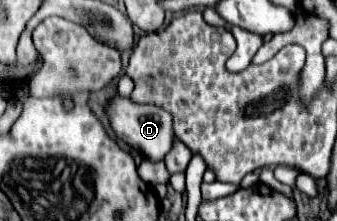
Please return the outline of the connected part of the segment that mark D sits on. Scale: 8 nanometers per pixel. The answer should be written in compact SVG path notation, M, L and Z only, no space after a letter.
M113 98L107 106L105 106L107 114L109 114L109 122L117 134L117 138L121 138L125 144L129 144L133 150L137 150L141 156L159 162L165 160L165 156L169 154L169 150L173 148L173 140L175 140L175 132L173 132L173 116L157 106L143 106L143 104L135 104L131 102L131 98Z

